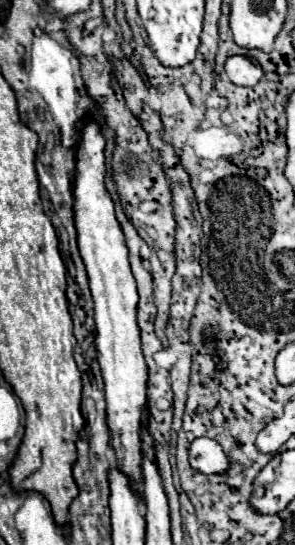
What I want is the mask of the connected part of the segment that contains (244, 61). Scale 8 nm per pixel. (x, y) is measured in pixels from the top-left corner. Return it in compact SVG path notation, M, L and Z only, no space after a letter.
M229 56L225 62L225 72L237 86L255 86L263 76L259 62L247 56Z

